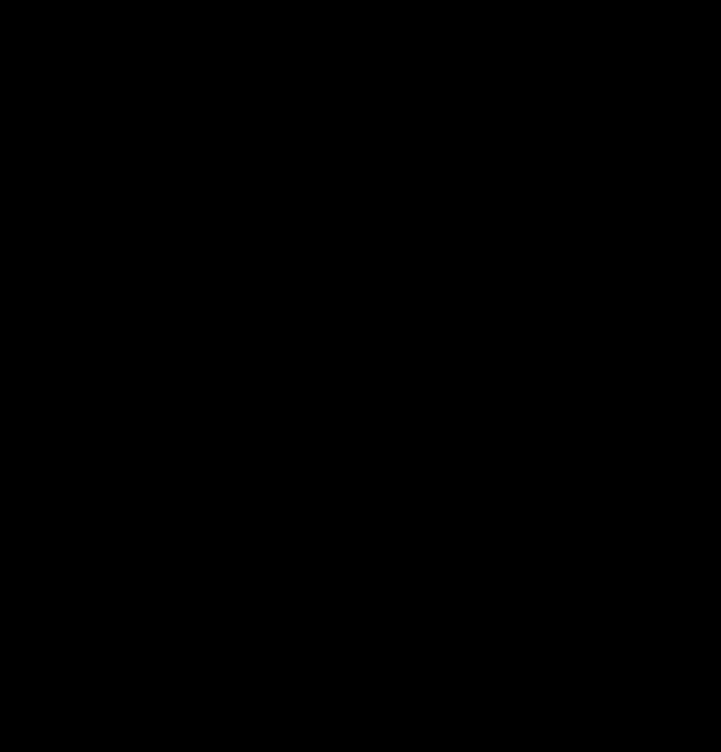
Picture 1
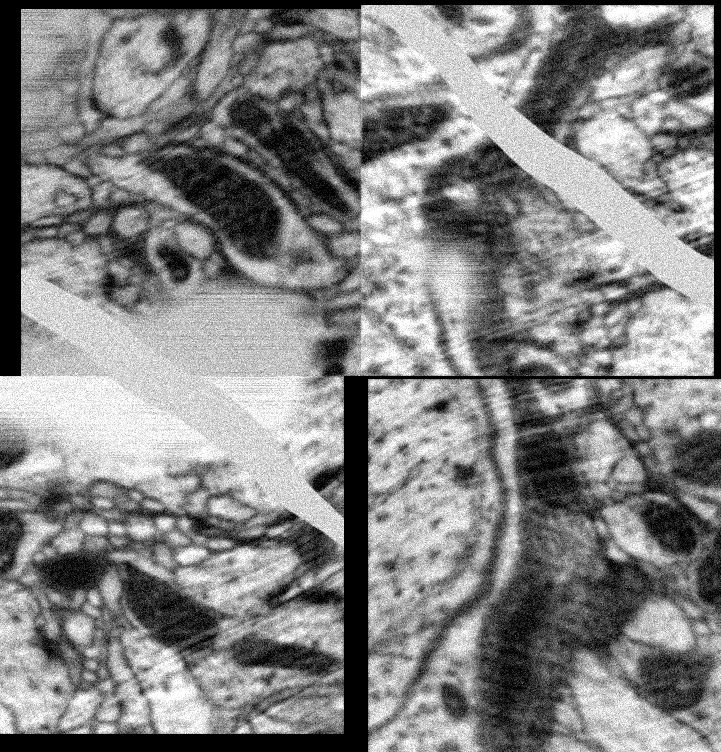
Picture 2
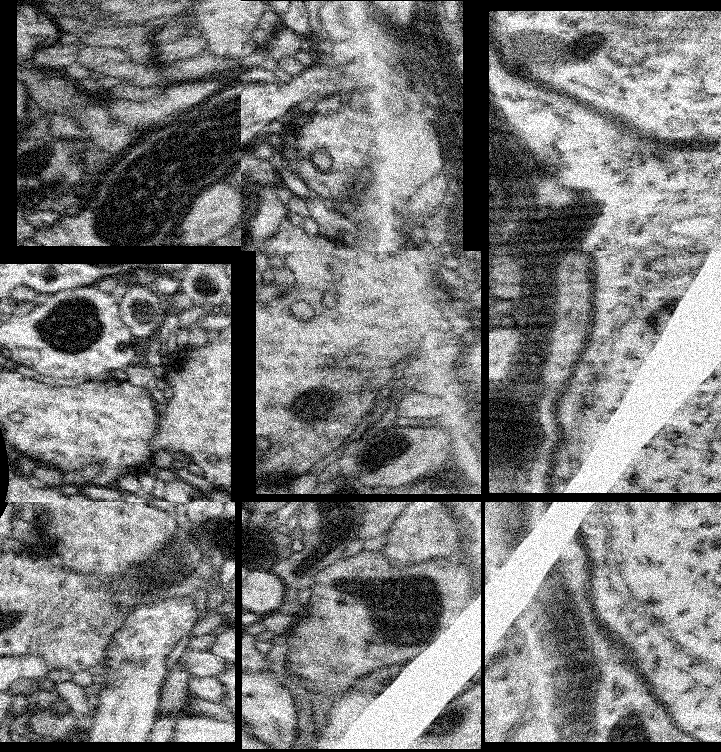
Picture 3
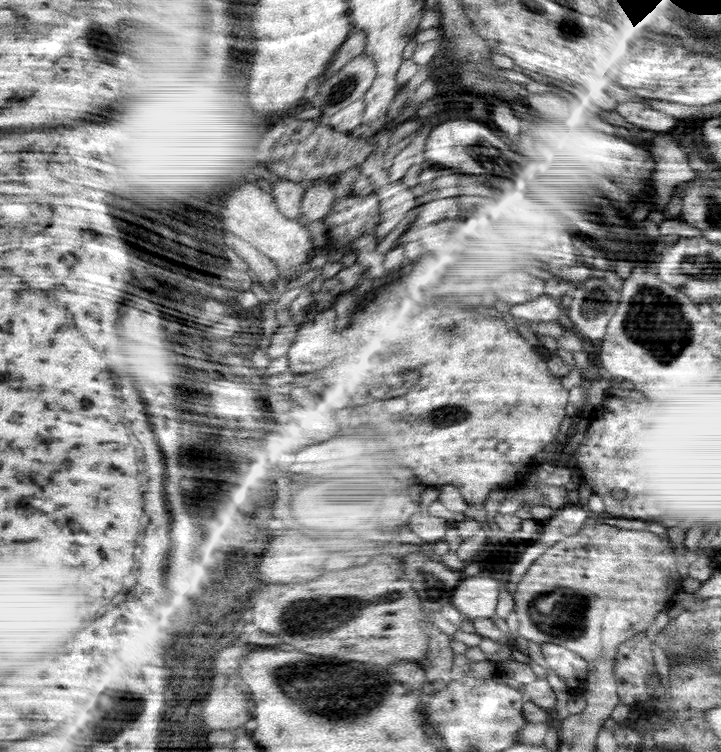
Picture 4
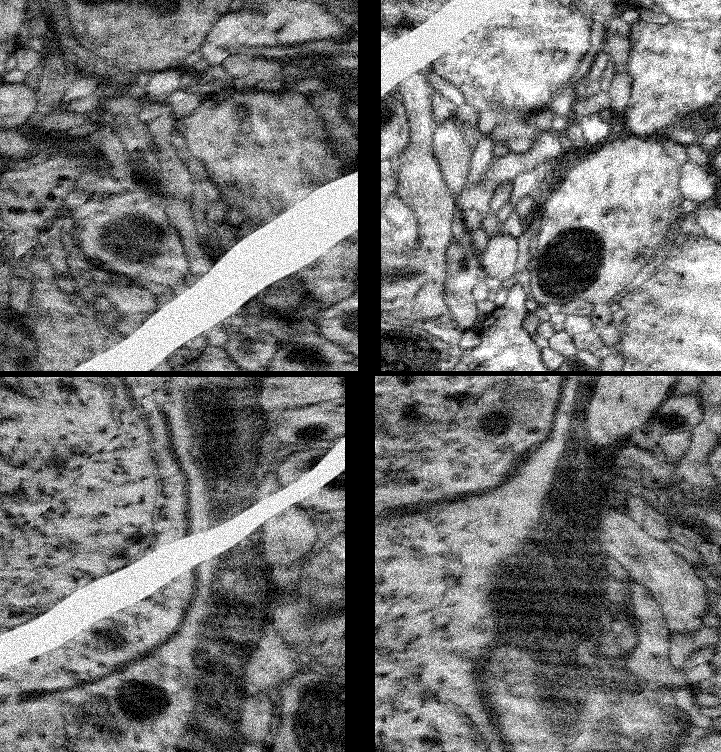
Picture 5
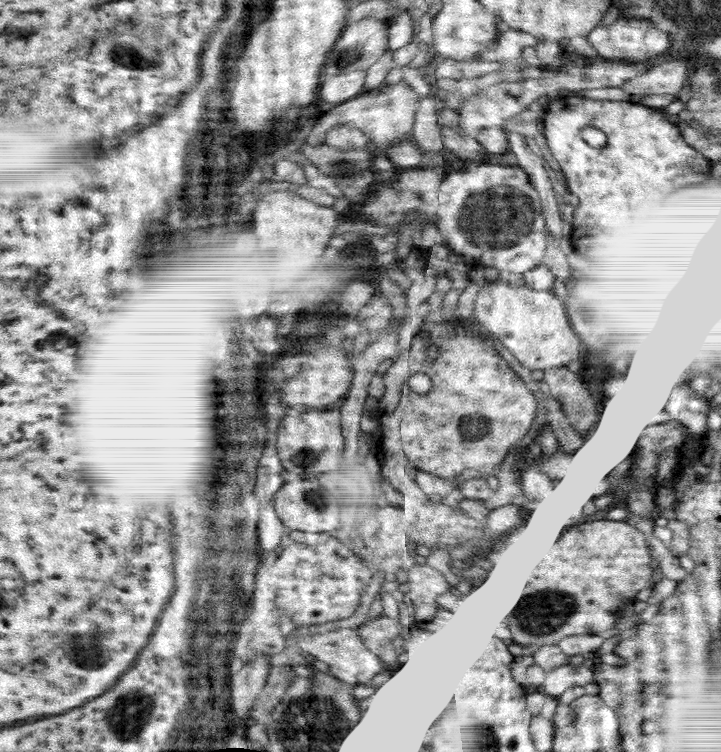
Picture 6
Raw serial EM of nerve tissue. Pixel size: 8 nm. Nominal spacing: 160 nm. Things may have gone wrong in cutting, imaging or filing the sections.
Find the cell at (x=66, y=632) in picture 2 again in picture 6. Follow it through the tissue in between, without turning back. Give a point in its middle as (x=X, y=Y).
(x=427, y=582)

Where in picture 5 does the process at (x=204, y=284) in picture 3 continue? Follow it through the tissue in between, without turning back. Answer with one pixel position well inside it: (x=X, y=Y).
(x=137, y=300)

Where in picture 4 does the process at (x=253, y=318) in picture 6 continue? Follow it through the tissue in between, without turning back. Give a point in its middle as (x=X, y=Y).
(x=267, y=273)

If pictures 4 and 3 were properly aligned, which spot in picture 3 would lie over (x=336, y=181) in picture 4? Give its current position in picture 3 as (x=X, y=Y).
(x=348, y=100)

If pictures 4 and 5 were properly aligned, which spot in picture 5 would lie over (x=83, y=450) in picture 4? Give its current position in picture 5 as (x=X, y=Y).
(x=71, y=445)

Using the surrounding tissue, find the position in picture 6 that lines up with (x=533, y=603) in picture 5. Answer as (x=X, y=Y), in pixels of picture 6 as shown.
(x=162, y=244)

